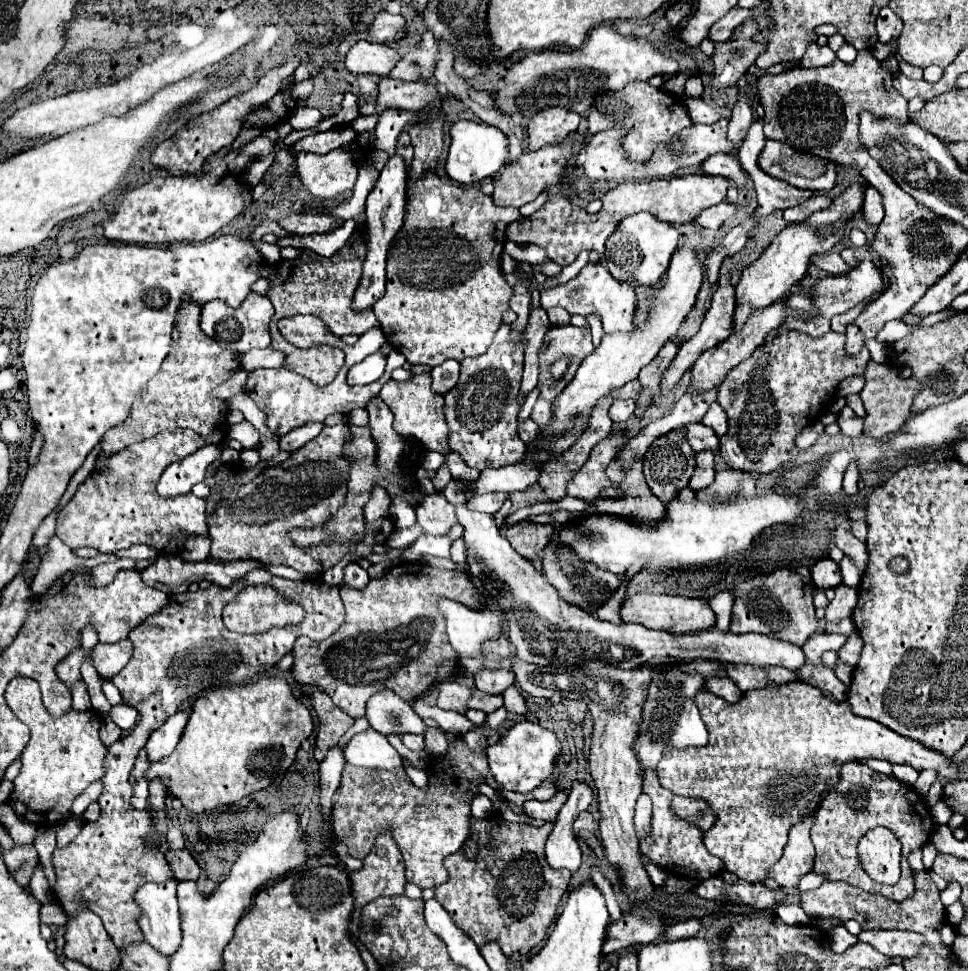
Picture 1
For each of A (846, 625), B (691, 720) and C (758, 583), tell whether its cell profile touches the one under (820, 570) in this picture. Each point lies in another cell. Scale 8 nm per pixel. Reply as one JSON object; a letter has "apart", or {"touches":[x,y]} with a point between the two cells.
{"A":"apart","B":"apart","C":{"touches":[812,579]}}

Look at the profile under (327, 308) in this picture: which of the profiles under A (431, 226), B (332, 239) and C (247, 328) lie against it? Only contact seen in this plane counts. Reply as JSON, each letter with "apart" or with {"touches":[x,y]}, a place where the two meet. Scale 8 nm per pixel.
{"A":{"touches":[376,316]},"B":{"touches":[331,255]},"C":{"touches":[272,305]}}

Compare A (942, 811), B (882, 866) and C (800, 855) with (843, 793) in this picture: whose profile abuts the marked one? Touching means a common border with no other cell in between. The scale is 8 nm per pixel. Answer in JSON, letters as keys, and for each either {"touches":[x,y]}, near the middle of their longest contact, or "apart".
{"A":{"touches":[932,816]},"B":{"touches":[899,859]},"C":{"touches":[812,842]}}

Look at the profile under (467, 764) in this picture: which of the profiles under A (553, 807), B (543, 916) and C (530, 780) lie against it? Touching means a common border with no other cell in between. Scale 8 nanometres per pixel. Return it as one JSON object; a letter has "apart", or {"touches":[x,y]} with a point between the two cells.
{"A":{"touches":[541,800]},"B":{"touches":[446,868]},"C":{"touches":[500,785]}}

